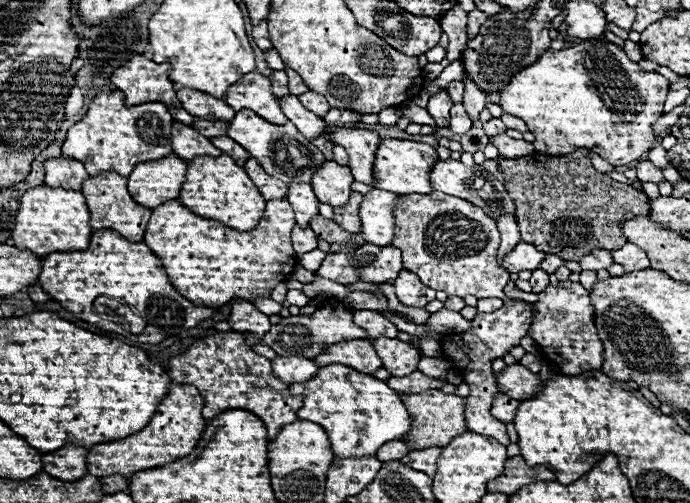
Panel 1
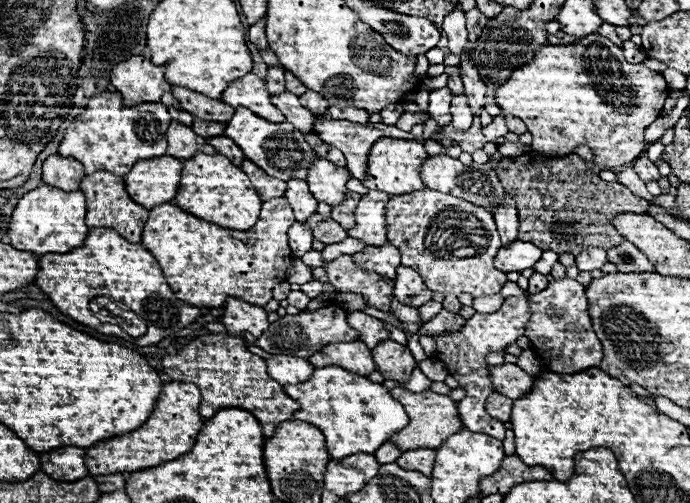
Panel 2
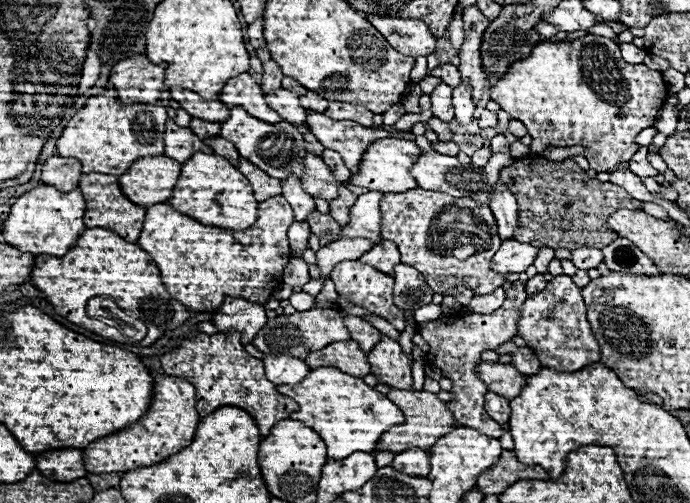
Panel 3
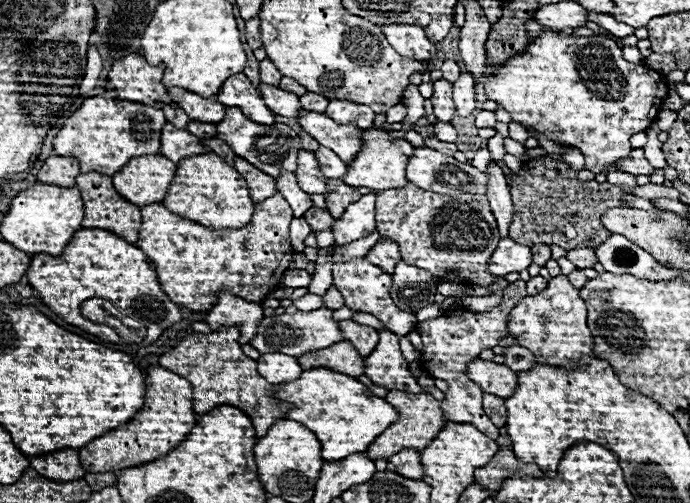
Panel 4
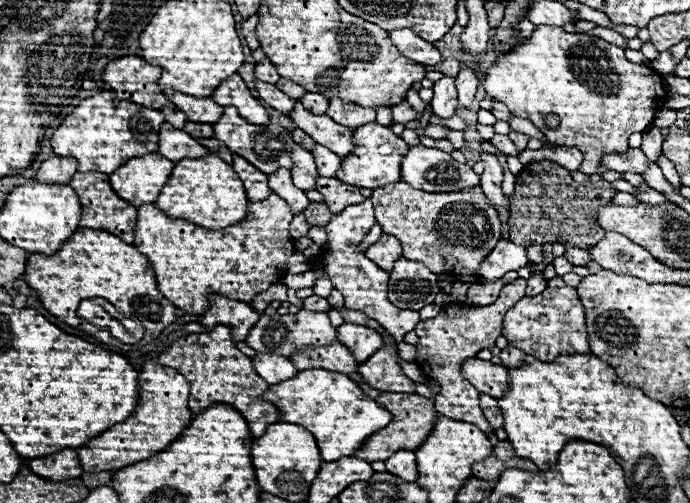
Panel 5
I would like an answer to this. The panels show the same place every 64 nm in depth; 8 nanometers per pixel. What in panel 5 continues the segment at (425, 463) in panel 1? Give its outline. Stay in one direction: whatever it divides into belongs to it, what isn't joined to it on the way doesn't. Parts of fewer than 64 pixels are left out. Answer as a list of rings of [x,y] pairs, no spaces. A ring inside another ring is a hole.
[[[400,450],[396,454],[392,454],[386,460],[386,470],[400,476],[406,482],[412,482],[418,478],[418,470],[416,470],[416,454],[412,450]]]

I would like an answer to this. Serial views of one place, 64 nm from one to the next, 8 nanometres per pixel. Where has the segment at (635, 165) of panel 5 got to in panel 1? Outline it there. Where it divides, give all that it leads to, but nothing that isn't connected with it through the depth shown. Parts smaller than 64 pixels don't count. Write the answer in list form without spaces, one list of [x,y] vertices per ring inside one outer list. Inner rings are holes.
[[[648,160],[640,162],[640,164],[636,166],[636,170],[638,170],[638,180],[642,180],[642,182],[654,182],[654,184],[660,184],[660,182],[666,180],[664,174],[662,174],[662,170],[656,168],[656,166],[654,166],[652,162],[648,162]]]

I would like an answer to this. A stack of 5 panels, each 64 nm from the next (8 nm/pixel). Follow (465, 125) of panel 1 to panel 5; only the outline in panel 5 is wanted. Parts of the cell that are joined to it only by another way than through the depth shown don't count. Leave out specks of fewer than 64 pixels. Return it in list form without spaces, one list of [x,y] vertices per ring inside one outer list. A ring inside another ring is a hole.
[[[462,68],[460,74],[456,76],[456,90],[458,90],[458,104],[462,108],[468,108],[474,102],[478,78],[472,68]]]

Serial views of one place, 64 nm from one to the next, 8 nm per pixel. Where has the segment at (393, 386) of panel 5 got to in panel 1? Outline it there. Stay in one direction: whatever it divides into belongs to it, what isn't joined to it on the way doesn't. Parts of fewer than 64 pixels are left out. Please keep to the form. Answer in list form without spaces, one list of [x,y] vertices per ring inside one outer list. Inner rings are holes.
[[[378,336],[374,342],[384,368],[392,376],[408,376],[416,370],[420,352],[412,344],[402,342],[398,338],[386,338],[386,336]]]

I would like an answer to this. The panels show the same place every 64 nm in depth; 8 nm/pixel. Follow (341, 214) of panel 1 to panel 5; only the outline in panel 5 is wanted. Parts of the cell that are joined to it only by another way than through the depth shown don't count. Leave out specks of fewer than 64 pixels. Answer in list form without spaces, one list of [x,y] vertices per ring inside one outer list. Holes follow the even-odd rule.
[[[320,176],[318,186],[320,186],[318,192],[324,194],[324,202],[332,214],[340,214],[344,206],[364,200],[364,196],[358,192],[356,186],[344,186],[344,182],[340,182],[338,178]]]

